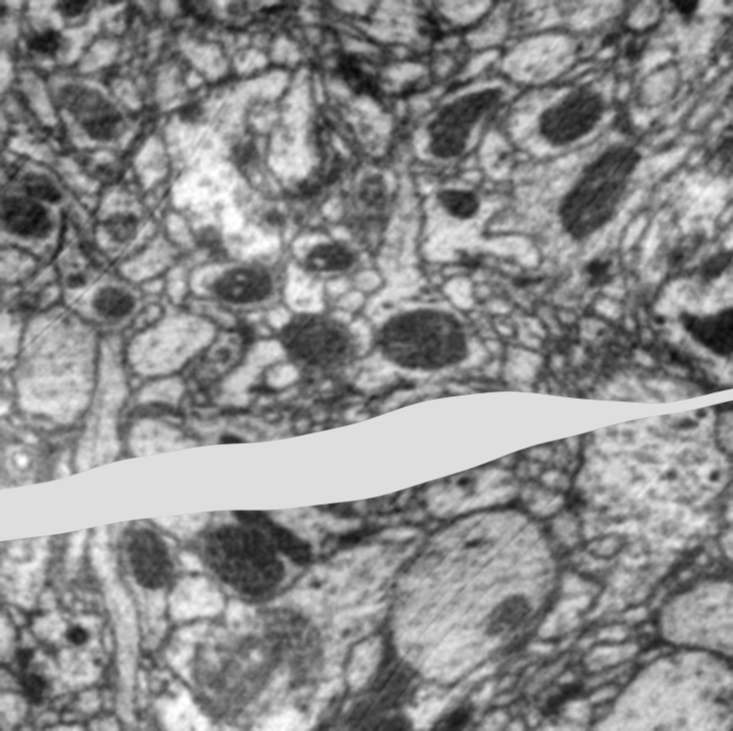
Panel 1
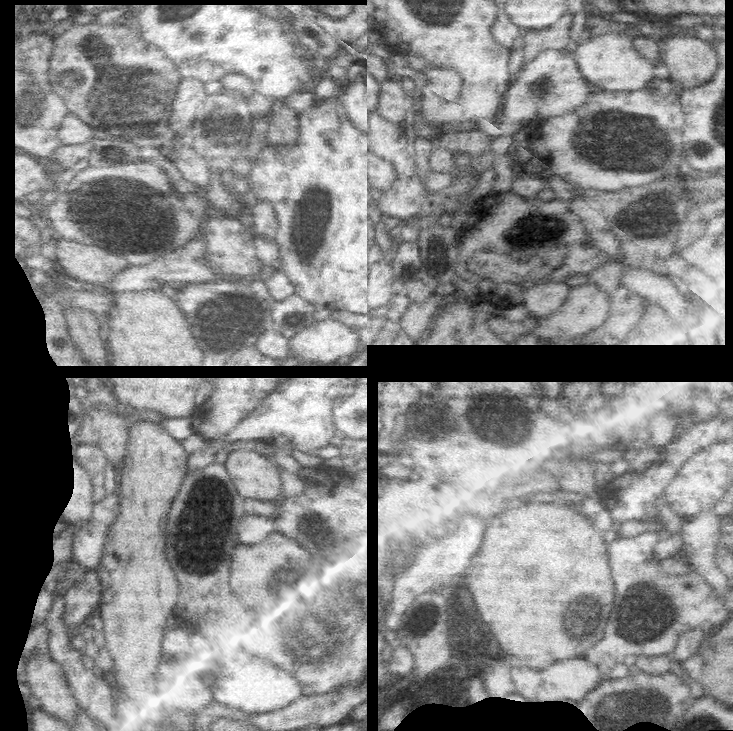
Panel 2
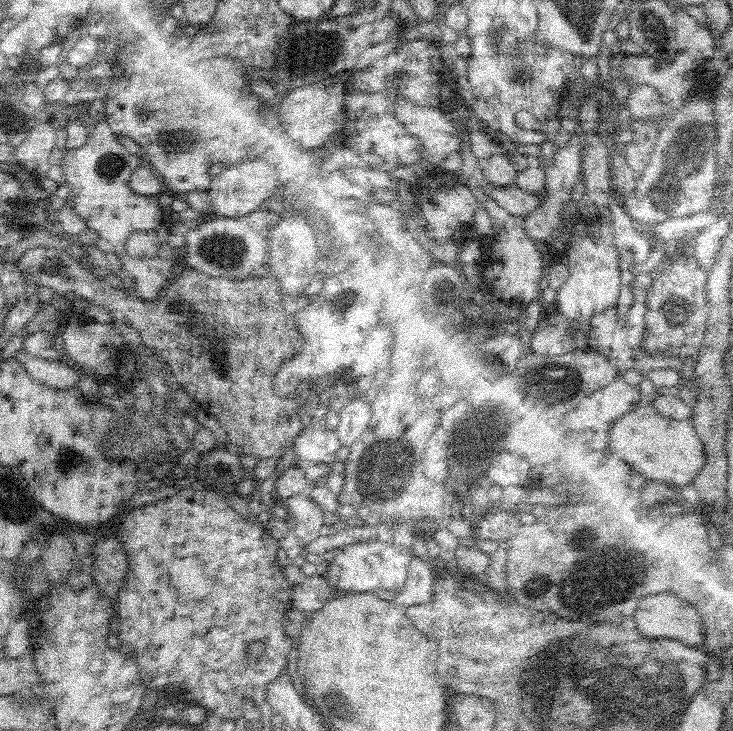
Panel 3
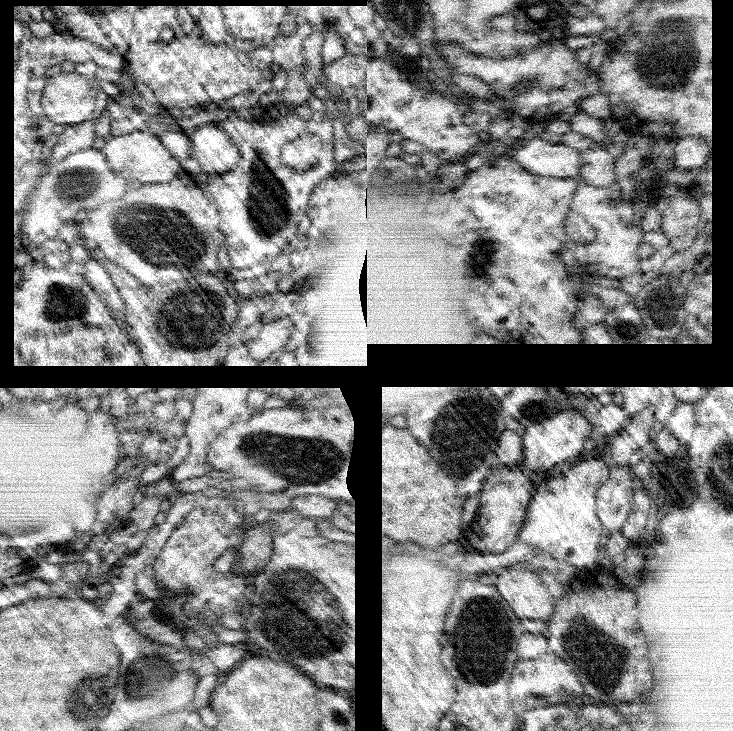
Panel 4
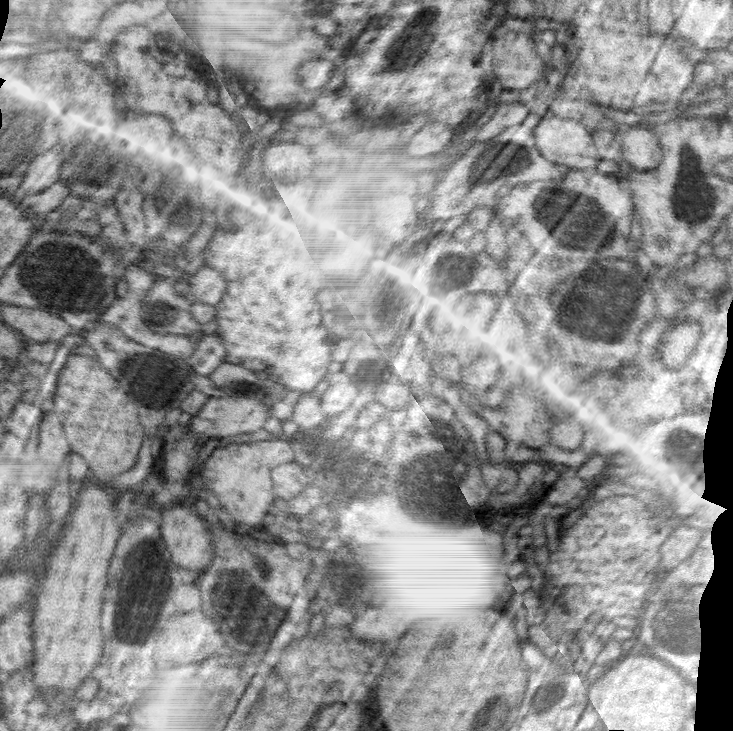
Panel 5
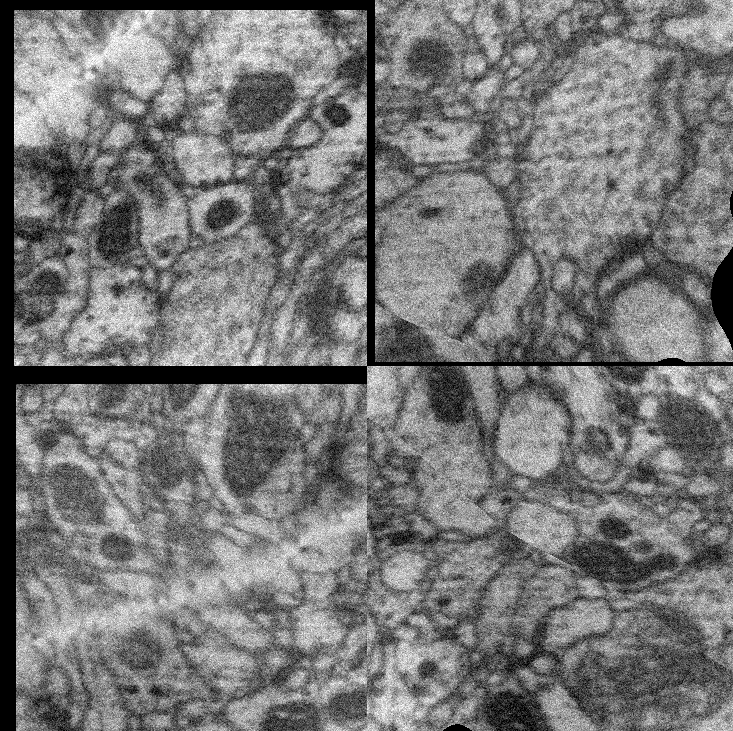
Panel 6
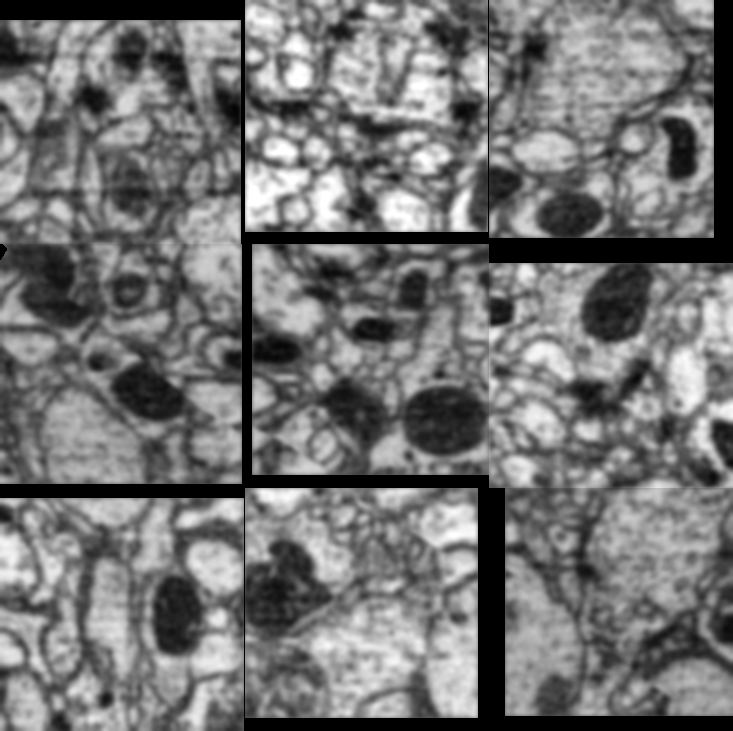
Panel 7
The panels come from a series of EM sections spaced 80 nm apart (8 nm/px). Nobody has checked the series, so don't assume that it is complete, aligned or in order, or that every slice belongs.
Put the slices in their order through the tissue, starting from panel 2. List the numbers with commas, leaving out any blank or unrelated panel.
2, 4, 5, 7, 1, 3, 6

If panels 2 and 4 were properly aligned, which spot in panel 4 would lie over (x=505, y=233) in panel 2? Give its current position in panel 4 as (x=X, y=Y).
(x=42, y=311)

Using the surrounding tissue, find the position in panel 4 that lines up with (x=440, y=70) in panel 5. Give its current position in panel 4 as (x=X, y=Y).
(x=695, y=76)

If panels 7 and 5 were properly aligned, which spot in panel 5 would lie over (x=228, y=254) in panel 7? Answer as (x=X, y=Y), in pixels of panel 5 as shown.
(x=273, y=303)

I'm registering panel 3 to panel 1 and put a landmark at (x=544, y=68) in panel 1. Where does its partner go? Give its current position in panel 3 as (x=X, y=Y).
(x=239, y=195)

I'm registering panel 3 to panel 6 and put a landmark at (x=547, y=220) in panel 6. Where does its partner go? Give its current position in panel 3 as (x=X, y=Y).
(x=259, y=652)

